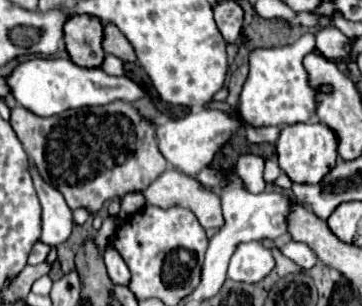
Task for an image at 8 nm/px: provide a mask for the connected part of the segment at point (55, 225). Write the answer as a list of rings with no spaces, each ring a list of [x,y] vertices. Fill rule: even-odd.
[[[30,163],[30,173],[32,173],[32,179],[34,179],[34,189],[38,193],[38,201],[42,205],[42,235],[40,235],[40,241],[44,241],[50,247],[58,247],[72,233],[72,227],[74,227],[72,211],[66,205],[66,201],[62,199],[62,193],[40,177],[34,163]]]

